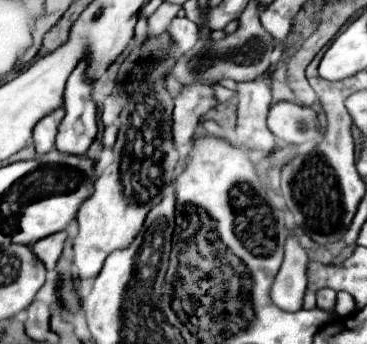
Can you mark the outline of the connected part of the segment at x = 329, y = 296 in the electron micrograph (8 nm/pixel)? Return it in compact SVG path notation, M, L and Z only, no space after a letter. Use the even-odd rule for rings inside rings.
M323 288L317 292L316 303L322 310L334 310L337 293L331 288Z

